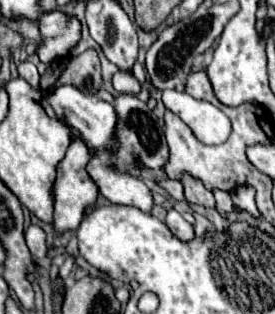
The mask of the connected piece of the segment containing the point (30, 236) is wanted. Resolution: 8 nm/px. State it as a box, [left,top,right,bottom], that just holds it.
[25,226,47,260]

